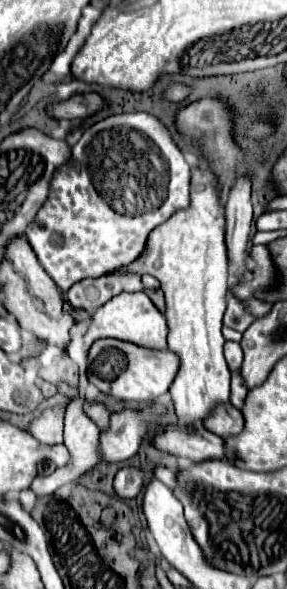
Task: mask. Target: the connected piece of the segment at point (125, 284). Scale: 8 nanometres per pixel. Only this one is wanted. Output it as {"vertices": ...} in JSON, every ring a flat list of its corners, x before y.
{"vertices":[[111,273,111,275,97,277,97,279,83,279,83,281,75,283,69,289,69,301,75,309,93,311,121,291,139,291,139,289,143,289,143,285,141,285,141,277,137,273,133,273,133,275,131,273,127,273,127,275]]}

